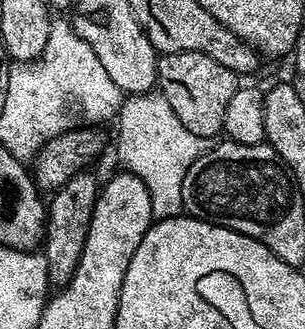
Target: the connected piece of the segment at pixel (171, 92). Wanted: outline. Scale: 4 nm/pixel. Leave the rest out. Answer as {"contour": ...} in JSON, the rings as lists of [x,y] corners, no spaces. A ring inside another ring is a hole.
{"contour":[[[200,52],[168,53],[158,56],[157,90],[172,105],[172,113],[180,117],[180,125],[188,129],[188,133],[196,133],[204,141],[210,141],[214,134],[219,134],[224,125],[224,117],[228,113],[228,101],[232,101],[232,93],[236,93],[240,86],[240,76],[232,69],[226,69],[220,62],[209,55]]]}

